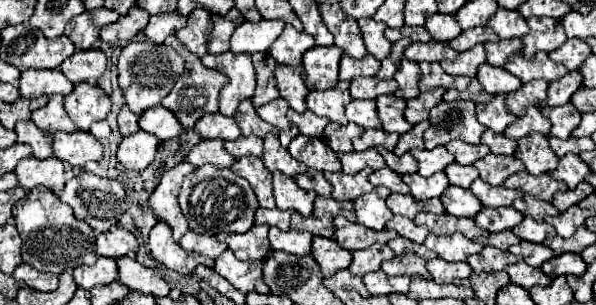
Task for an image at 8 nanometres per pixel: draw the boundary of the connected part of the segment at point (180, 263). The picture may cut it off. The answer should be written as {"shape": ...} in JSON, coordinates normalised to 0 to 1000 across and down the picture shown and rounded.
{"shape":[[[265,728],[252,754],[248,807],[268,866],[275,866],[279,879],[295,885],[302,898],[319,898],[332,866],[342,866],[352,879],[359,872],[356,846],[339,839],[339,833],[326,833],[326,826],[312,826],[299,793],[292,793],[289,754],[279,728]]]}

